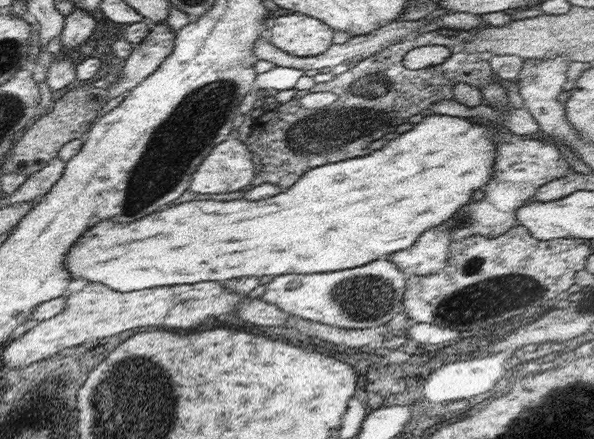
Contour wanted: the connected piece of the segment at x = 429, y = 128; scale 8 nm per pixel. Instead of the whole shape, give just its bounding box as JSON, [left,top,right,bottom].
[65,114,498,291]

